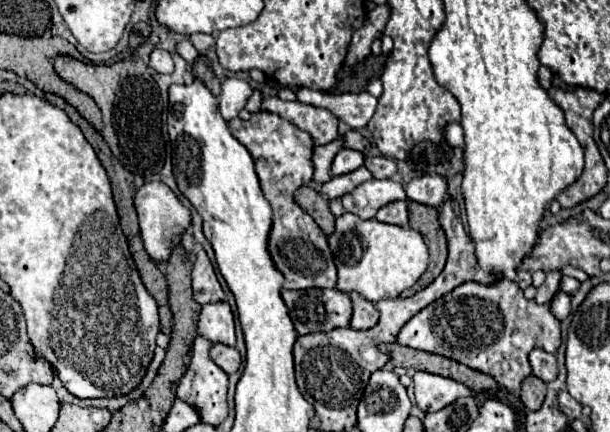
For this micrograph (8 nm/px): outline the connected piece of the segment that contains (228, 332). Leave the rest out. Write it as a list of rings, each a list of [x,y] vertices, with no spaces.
[[[227,301],[207,303],[201,309],[199,333],[213,343],[235,345],[235,319]]]

